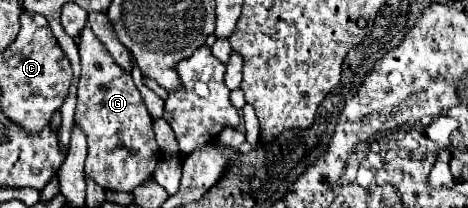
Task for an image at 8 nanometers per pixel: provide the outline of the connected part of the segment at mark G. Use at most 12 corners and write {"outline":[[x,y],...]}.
{"outline":[[91,32],[75,122],[103,190],[153,180],[161,156],[131,74]]}

